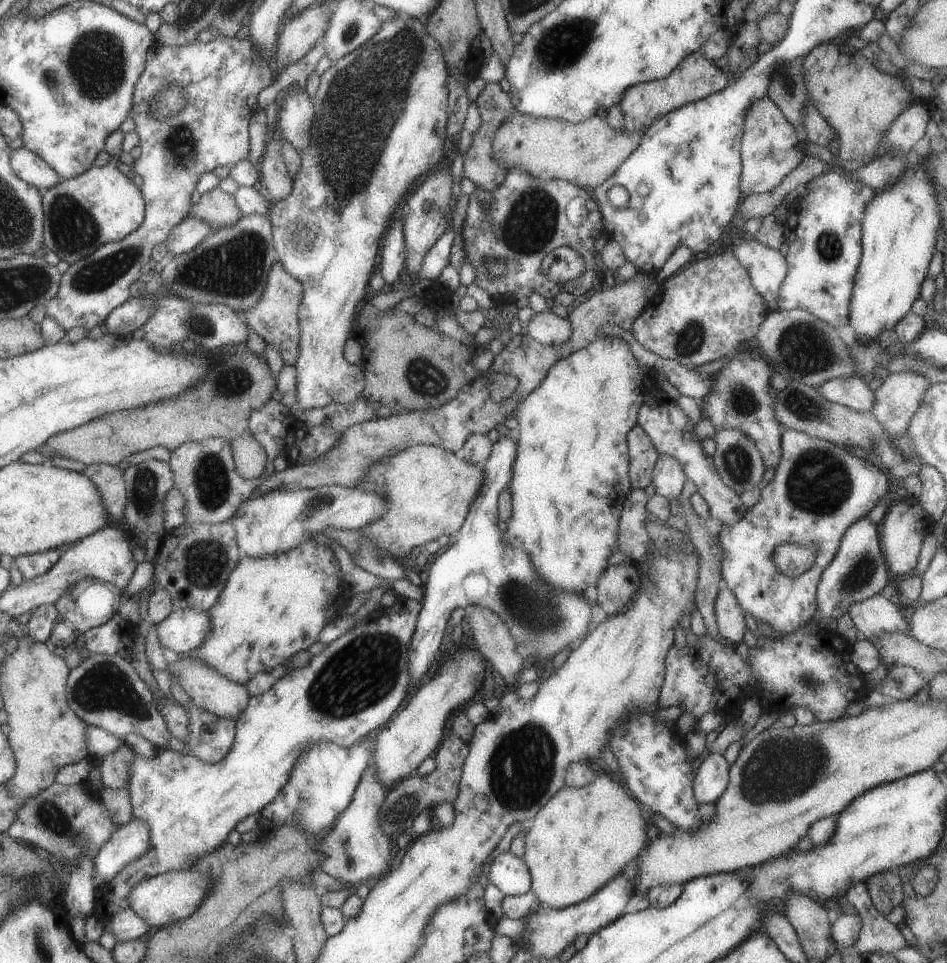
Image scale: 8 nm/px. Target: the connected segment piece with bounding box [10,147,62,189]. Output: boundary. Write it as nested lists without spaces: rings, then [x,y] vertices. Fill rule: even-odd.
[[[23,147],[11,151],[10,165],[21,180],[36,189],[48,189],[62,179],[42,158]]]

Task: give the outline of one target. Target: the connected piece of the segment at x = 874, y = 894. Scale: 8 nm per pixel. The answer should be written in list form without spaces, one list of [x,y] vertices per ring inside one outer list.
[[[895,871],[871,875],[865,882],[873,910],[884,917],[903,900],[902,882]]]

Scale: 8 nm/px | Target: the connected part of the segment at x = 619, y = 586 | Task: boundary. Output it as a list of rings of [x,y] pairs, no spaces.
[[[630,560],[621,565],[609,565],[597,579],[596,604],[607,617],[622,613],[632,604],[639,584],[636,565]]]

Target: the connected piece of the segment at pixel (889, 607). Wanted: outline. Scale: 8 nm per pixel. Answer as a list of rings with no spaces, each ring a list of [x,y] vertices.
[[[879,594],[852,604],[847,613],[858,630],[860,639],[870,643],[875,643],[879,635],[884,633],[897,631],[907,634],[909,630],[902,608]]]

